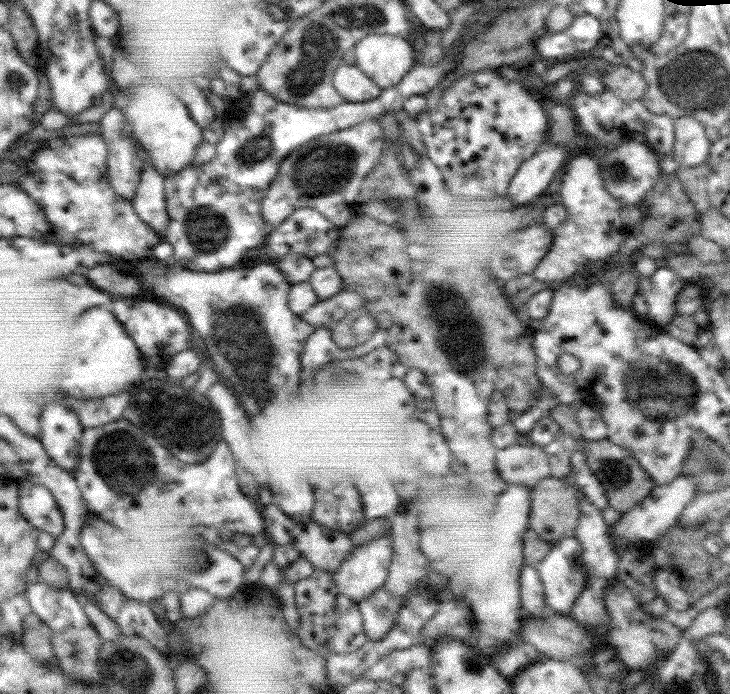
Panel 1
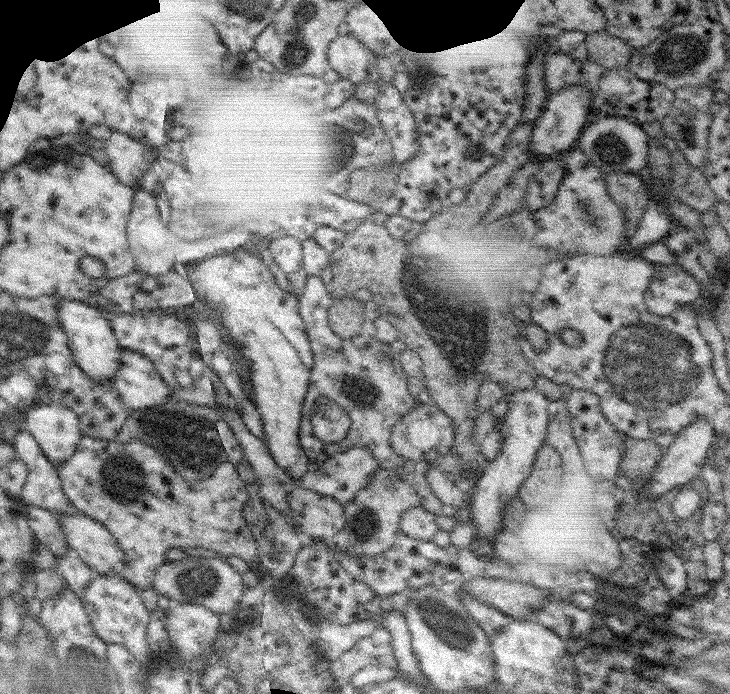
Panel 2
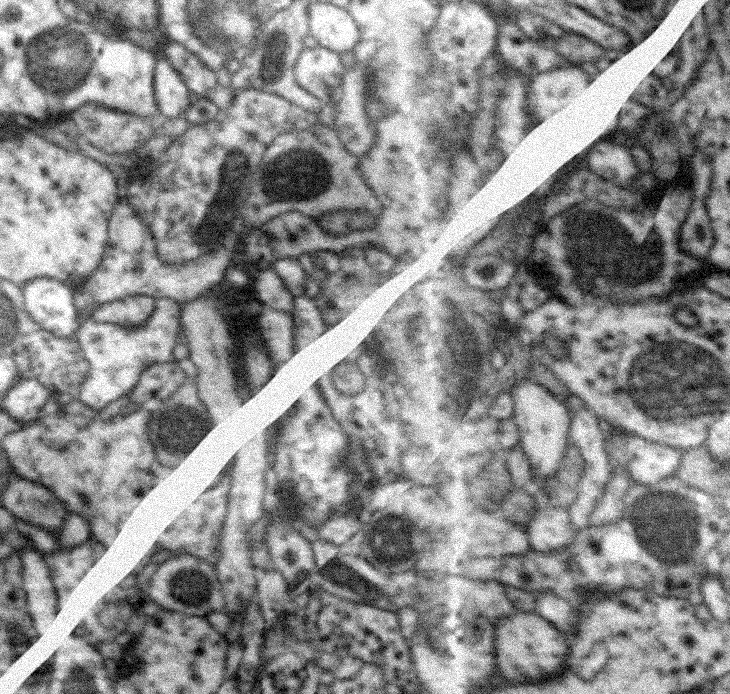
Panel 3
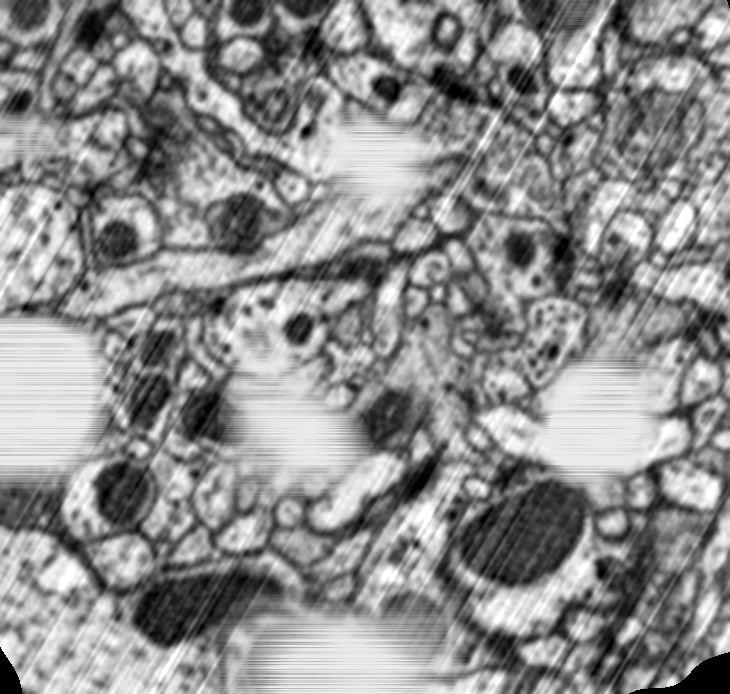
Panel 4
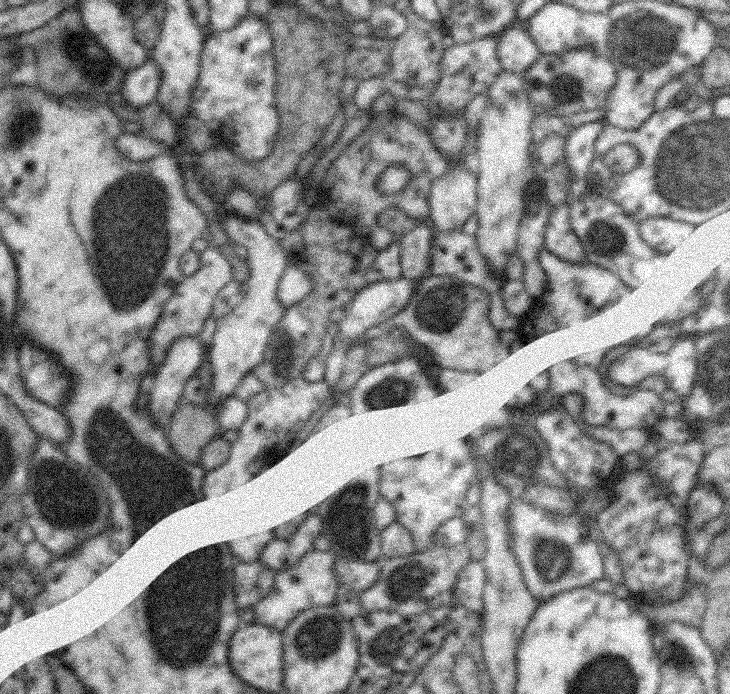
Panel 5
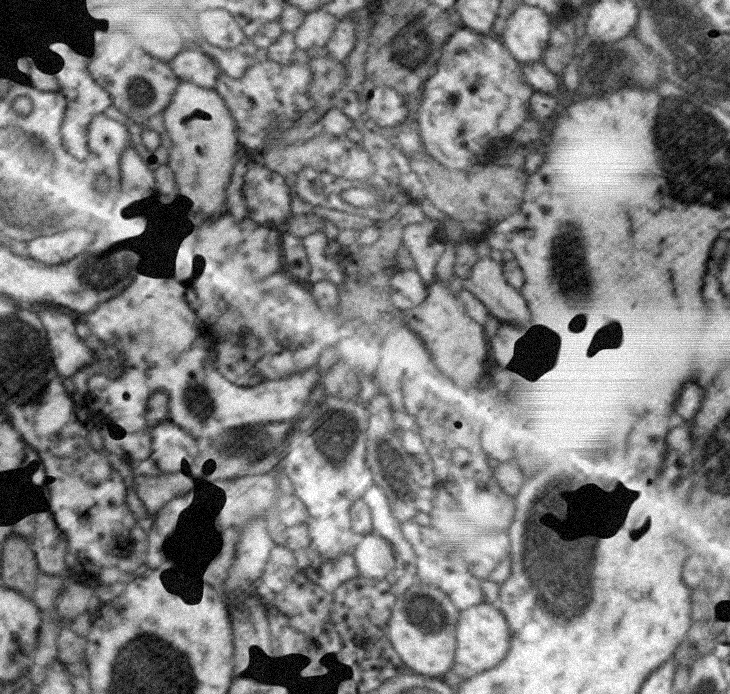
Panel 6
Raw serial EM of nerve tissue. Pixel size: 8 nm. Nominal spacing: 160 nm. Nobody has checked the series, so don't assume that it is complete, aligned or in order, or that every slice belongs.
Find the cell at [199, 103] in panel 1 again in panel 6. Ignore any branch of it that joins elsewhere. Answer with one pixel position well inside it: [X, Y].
[191, 65]

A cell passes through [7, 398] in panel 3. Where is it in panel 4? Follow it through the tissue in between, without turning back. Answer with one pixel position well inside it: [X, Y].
[242, 56]

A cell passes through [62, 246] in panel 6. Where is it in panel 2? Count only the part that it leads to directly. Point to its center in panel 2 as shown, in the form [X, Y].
[92, 344]

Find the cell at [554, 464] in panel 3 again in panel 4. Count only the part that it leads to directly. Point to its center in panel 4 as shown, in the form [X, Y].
[375, 475]

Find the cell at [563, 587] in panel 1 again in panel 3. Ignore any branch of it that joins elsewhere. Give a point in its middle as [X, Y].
[549, 529]

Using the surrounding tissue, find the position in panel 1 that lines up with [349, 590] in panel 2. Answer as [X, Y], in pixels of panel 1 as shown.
[352, 611]

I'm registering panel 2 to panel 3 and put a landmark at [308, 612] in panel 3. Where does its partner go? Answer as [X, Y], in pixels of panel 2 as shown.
[286, 579]

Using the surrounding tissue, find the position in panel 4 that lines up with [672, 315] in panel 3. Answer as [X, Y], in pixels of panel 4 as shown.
[480, 602]

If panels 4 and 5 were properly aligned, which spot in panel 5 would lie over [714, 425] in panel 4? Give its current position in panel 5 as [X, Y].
[172, 20]

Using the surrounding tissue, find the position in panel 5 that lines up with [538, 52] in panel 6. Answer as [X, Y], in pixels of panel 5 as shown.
[170, 39]

